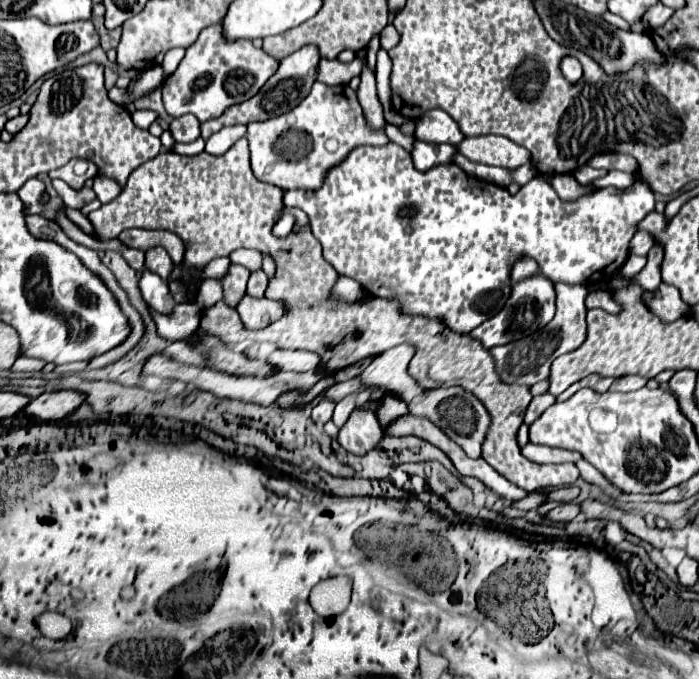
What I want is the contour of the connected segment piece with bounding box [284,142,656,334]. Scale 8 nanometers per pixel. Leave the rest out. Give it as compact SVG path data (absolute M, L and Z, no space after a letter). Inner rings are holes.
M386 144L380 148L374 146L360 146L354 148L354 152L348 154L348 160L344 160L344 164L340 164L340 168L334 168L332 172L328 172L328 180L322 184L322 188L318 190L286 190L284 192L284 204L286 206L298 206L302 208L308 218L310 218L310 228L312 234L318 238L318 242L322 244L322 252L324 252L324 260L328 260L338 274L346 274L354 280L360 282L360 286L364 288L364 292L368 296L380 296L380 298L396 298L402 306L402 312L408 314L424 314L424 316L434 316L434 318L442 318L446 326L450 326L452 330L460 332L460 334L468 334L472 328L480 326L482 322L490 320L492 316L496 316L506 300L508 294L512 292L512 282L510 282L510 272L514 268L514 264L522 258L522 256L530 256L538 262L540 266L540 274L544 274L550 282L558 284L596 284L598 280L610 280L620 266L624 264L624 258L628 258L628 242L636 232L636 224L650 212L654 210L654 190L650 188L648 182L636 178L636 182L630 188L602 188L596 194L584 196L576 202L564 202L558 198L556 190L552 188L552 184L544 178L544 176L534 176L528 184L524 184L514 196L498 184L474 178L470 174L466 174L460 166L456 164L440 164L436 168L432 168L432 172L420 172L414 168L412 164L412 156L398 144ZM398 206L408 206L406 210L416 210L414 214L398 214Z

